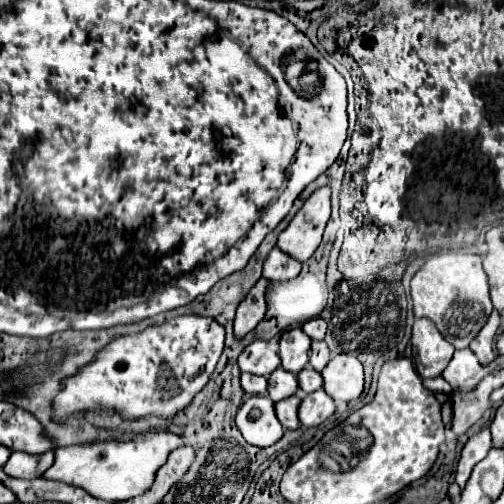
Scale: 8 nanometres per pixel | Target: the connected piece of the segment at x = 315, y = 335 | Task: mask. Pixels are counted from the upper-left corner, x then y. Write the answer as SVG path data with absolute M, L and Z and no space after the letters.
M316 317L316 319L310 319L308 323L304 323L304 333L310 337L310 339L324 339L326 335L326 321L322 317Z

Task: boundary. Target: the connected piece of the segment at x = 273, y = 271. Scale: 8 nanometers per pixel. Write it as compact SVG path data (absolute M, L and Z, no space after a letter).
M274 247L264 263L264 277L270 281L286 281L300 273L302 263L298 259L292 259L292 255L284 255L284 251L278 251Z

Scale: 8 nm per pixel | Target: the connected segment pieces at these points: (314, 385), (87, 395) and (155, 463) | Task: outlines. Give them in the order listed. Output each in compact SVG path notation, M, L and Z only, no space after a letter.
M304 367L304 371L298 373L298 383L304 393L312 393L322 387L322 375L312 367Z
M198 315L176 317L172 321L166 321L164 325L148 327L138 335L120 337L112 341L108 347L104 347L96 355L94 363L82 367L78 375L64 381L64 389L54 399L54 417L60 415L66 417L74 411L88 411L88 409L116 409L126 419L138 419L152 413L162 417L172 417L176 411L184 409L192 401L192 397L208 383L208 377L212 375L222 355L222 349L224 349L224 327L210 317L198 317Z
M164 431L152 433L140 441L96 441L68 445L54 451L56 463L44 473L44 477L82 487L98 499L132 499L136 495L142 495L152 485L154 473L166 463L170 451L182 445L182 437Z

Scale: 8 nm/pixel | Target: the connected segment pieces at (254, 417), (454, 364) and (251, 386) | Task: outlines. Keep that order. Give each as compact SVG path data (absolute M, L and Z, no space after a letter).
M250 397L242 403L236 413L236 423L244 439L256 447L270 447L284 433L270 397Z
M460 349L454 353L452 361L444 369L442 377L452 385L452 387L474 387L480 383L484 375L494 371L496 365L482 367L476 359L476 355L470 349Z
M242 373L240 375L240 383L242 389L248 395L264 395L266 393L266 377L258 377L258 375L250 375L250 373Z

